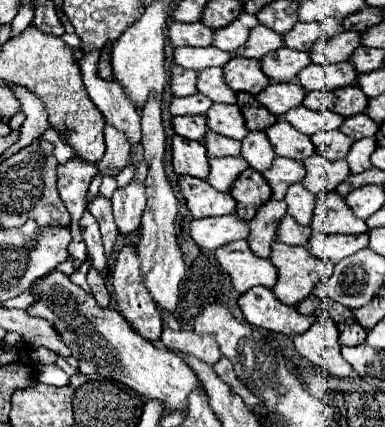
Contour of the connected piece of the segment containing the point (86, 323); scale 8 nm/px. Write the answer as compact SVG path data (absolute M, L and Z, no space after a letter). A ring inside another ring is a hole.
M51 271L33 283L33 293L37 295L37 301L29 305L25 313L53 325L71 355L79 361L79 371L83 375L97 373L105 379L119 381L135 389L145 399L159 399L169 411L185 409L189 391L201 387L191 367L177 353L165 347L159 349L155 343L143 339L135 329L131 329L127 319L119 315L117 309L97 305L95 297L71 283L69 275Z

